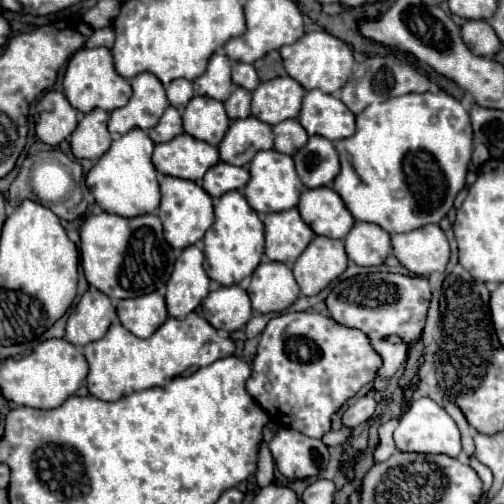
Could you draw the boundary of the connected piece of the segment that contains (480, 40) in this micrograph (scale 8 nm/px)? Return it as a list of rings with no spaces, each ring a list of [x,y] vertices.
[[[467,21],[463,27],[461,27],[461,33],[463,33],[463,39],[467,43],[467,47],[475,53],[475,55],[495,55],[501,47],[501,41],[499,37],[495,35],[493,27],[487,23],[487,21]]]

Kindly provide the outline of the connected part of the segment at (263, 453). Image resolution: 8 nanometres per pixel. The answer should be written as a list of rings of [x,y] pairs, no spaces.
[[[261,443],[261,447],[259,447],[259,469],[257,469],[255,477],[257,477],[259,487],[271,485],[275,481],[275,461],[271,457],[267,443]]]

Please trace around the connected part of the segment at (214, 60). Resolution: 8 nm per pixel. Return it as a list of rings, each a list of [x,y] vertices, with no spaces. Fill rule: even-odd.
[[[223,51],[213,53],[207,71],[193,81],[193,87],[197,95],[225,101],[231,93],[231,59]]]

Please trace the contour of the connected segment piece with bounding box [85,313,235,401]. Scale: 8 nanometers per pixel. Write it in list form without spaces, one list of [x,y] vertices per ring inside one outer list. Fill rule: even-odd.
[[[189,313],[185,319],[169,317],[149,339],[137,339],[115,321],[107,335],[99,341],[85,345],[85,357],[89,361],[87,389],[93,397],[103,401],[117,401],[129,393],[149,387],[165,387],[173,377],[187,369],[205,367],[221,357],[233,355],[235,343],[217,333],[207,319],[197,313]]]

